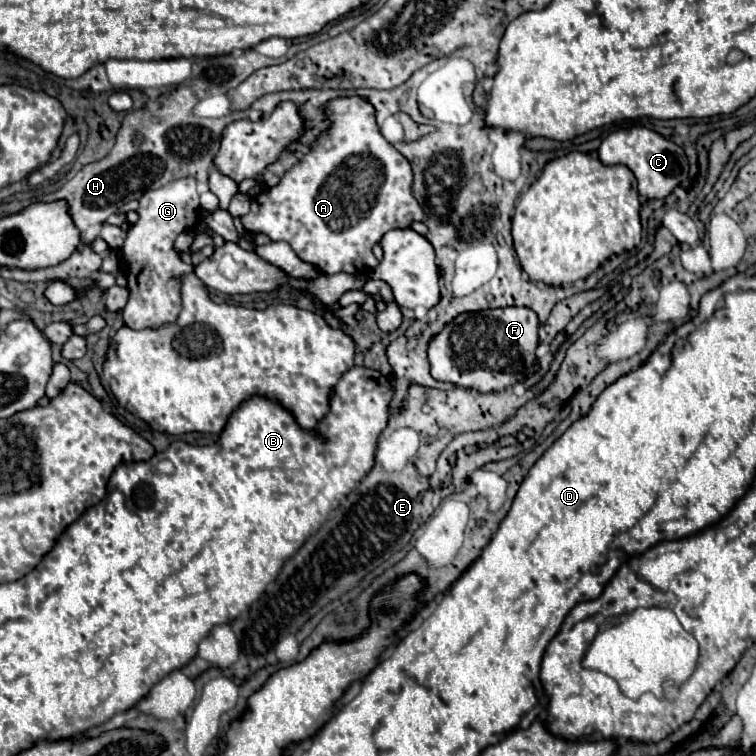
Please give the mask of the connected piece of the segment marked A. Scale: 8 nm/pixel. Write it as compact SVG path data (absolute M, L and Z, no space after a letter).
M333 98L325 104L325 116L331 122L329 130L325 130L315 144L309 146L309 152L281 176L277 186L263 190L251 200L251 210L241 222L247 232L263 232L273 242L287 242L303 262L313 264L325 274L367 274L379 264L373 246L381 242L385 232L397 228L405 230L411 222L423 220L423 210L411 192L411 164L381 136L375 124L375 108L365 98Z

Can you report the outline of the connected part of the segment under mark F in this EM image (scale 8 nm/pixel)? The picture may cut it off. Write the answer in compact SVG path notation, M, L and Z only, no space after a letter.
M511 306L459 314L429 342L427 358L431 364L431 376L479 392L497 392L521 382L539 368L535 358L535 348L539 344L537 328L537 314L529 308Z

